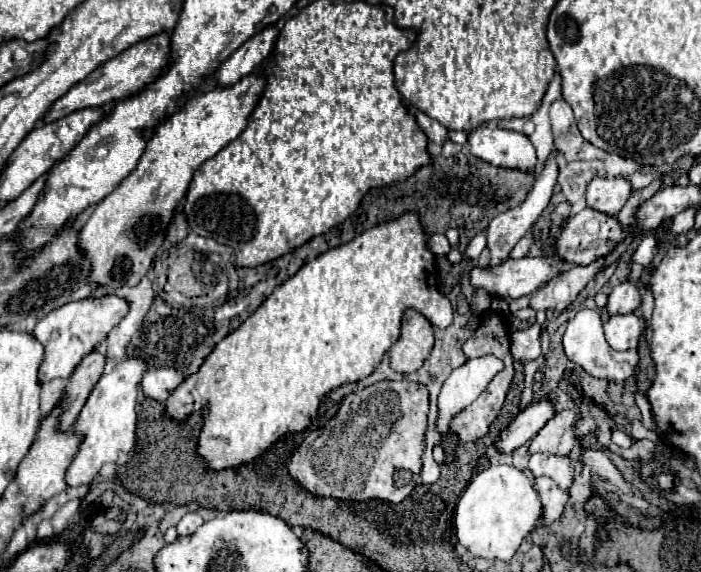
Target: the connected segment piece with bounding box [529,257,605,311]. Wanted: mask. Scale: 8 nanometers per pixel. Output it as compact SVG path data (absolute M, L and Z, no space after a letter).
M605 257L601 259L595 259L593 263L589 265L571 265L567 263L563 267L563 271L553 277L545 287L537 289L533 295L531 295L531 303L529 307L535 309L535 311L541 311L541 309L567 309L575 297L579 295L579 291L595 277L595 273L605 265Z

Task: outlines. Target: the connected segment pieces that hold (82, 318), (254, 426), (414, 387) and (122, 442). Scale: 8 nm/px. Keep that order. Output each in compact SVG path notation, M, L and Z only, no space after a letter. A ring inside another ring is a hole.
M113 293L103 297L87 297L81 301L71 301L59 309L53 309L43 319L37 321L33 335L43 343L45 347L45 361L39 369L39 381L47 383L51 379L67 379L75 367L81 363L81 359L95 349L101 339L107 337L107 333L127 315L129 303L123 297L117 297Z
M415 213L371 227L357 239L329 249L279 285L237 331L213 349L201 369L189 375L167 399L167 415L185 419L195 411L207 409L197 455L205 459L205 467L211 471L255 461L279 437L307 429L325 393L345 383L357 383L375 371L389 347L399 339L405 309L423 313L439 329L451 325L453 309L449 299L439 293L435 273L435 257L427 249L427 235Z
M379 381L363 391L351 393L343 399L339 413L323 427L323 431L311 433L295 451L289 463L289 473L297 479L307 491L319 497L335 499L387 499L391 503L401 503L417 485L421 473L421 457L425 449L425 431L427 431L427 413L429 413L429 391L425 385L413 381ZM405 469L413 473L413 483L405 487L395 485L395 471Z
M127 357L113 371L103 373L95 389L91 391L79 419L75 423L75 431L79 431L85 439L73 463L67 469L65 481L71 487L93 483L99 467L103 463L115 463L119 451L133 451L135 447L135 423L137 423L137 389L147 371L147 363L141 357Z

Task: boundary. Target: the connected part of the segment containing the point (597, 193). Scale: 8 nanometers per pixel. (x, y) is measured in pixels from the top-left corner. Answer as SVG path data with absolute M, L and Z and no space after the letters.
M595 177L587 185L587 207L605 215L617 215L631 195L631 183L623 177Z

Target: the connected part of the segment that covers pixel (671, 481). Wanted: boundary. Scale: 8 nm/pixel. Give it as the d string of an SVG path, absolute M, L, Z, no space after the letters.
M661 471L661 473L655 475L655 481L657 481L659 489L669 491L669 489L673 489L673 485L675 485L675 475L669 473L669 471Z

